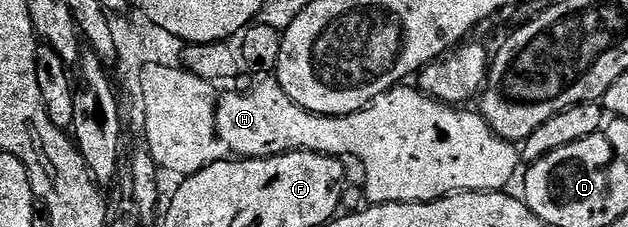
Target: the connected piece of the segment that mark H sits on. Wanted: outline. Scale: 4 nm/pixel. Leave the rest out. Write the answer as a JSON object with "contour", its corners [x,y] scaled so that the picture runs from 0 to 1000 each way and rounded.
{"contour":[[[414,352],[409,361],[414,361],[409,370],[408,383],[403,388],[403,396],[395,396],[390,405],[390,414],[357,414],[352,410],[349,419],[346,458],[344,458],[344,599],[346,612],[352,630],[357,626],[360,639],[365,643],[366,656],[371,661],[371,683],[381,687],[384,700],[390,696],[435,696],[439,678],[459,678],[463,661],[492,661],[495,678],[525,678],[530,683],[543,705],[553,700],[553,678],[556,678],[561,696],[568,696],[570,709],[575,714],[576,727],[580,727],[580,802],[576,797],[576,833],[580,846],[580,868],[584,877],[588,894],[592,899],[604,899],[608,890],[689,890],[691,881],[697,881],[699,872],[710,872],[717,855],[729,855],[734,846],[796,846],[804,833],[803,819],[807,811],[809,797],[814,793],[815,780],[822,767],[822,744],[826,740],[826,731],[831,731],[831,678],[826,656],[817,630],[809,626],[803,608],[795,608],[795,599],[790,595],[788,581],[783,577],[780,564],[780,546],[774,546],[774,529],[771,515],[763,502],[763,493],[753,493],[752,502],[748,489],[745,489],[745,476],[728,476],[725,463],[720,458],[709,458],[696,436],[683,432],[680,414],[670,405],[667,392],[658,388],[654,396],[653,383],[650,383],[650,370],[639,370],[635,379],[626,379],[623,396],[615,401],[613,414],[604,414],[602,427],[597,432],[596,445],[588,449],[584,467],[580,471],[578,485],[572,485],[570,493],[564,493],[562,502],[502,502],[500,493],[494,493],[487,476],[481,476],[475,458],[468,458],[468,441],[462,441],[462,423],[455,423],[455,405],[452,401],[447,379],[438,361],[438,352],[427,352],[427,361],[417,361],[424,352]]]}

